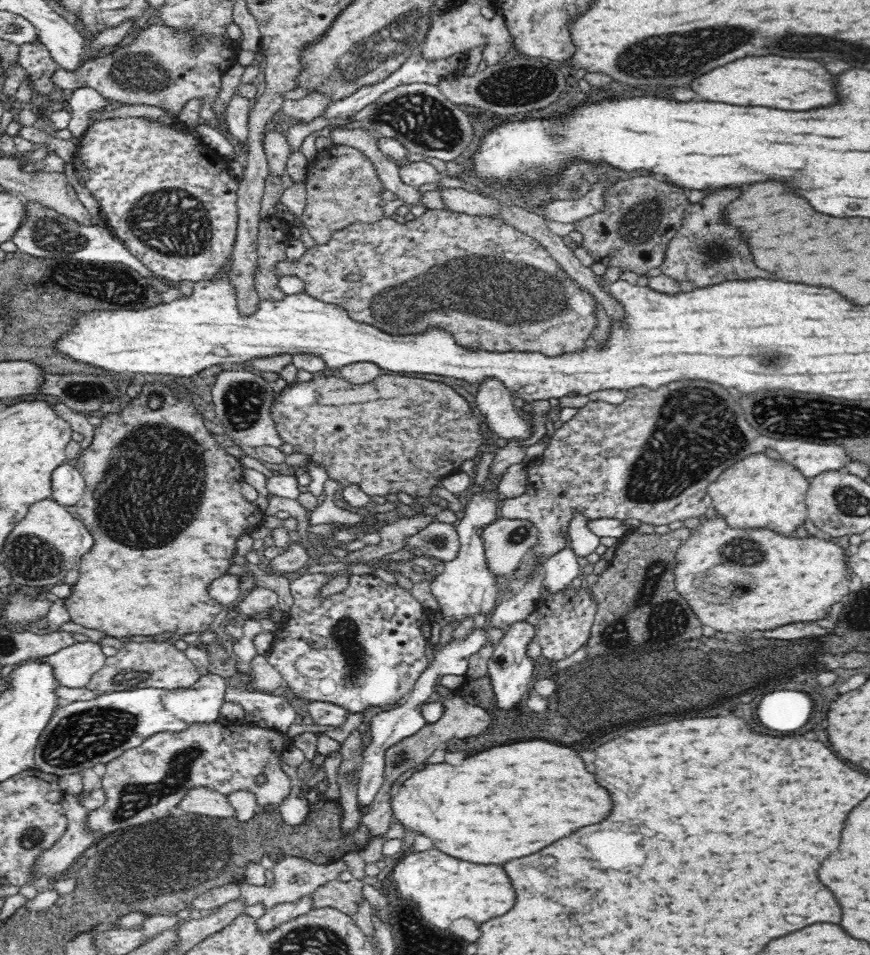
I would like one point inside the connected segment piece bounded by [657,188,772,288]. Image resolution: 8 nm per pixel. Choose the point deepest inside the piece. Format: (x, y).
(704, 251)

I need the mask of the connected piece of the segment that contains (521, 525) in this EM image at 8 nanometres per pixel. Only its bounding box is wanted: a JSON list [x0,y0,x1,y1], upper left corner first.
[483,517,538,577]

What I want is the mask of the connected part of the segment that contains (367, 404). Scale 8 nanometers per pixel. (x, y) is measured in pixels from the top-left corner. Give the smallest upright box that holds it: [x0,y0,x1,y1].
[272,372,482,498]

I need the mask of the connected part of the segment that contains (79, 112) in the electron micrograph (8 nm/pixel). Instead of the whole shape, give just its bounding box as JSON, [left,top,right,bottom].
[67,86,110,138]

